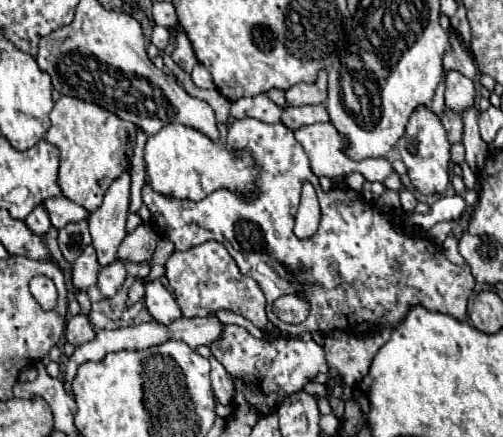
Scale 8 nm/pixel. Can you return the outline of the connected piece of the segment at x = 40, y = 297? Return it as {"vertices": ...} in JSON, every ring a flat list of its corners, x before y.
{"vertices":[[37,275,31,279,29,283,29,289,31,289,31,295,35,297,35,301,45,309,53,309,57,305,57,289,55,289,55,283,45,277,45,275]]}

